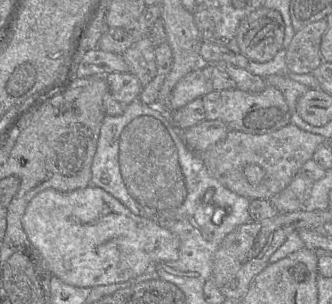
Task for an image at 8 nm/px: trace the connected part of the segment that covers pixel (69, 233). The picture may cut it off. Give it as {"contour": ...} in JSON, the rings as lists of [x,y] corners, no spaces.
{"contour":[[[88,185],[71,192],[44,190],[28,203],[22,217],[23,229],[52,276],[83,288],[125,282],[144,273],[151,263],[175,261],[179,257],[178,237],[156,222],[133,214],[105,190]]]}

